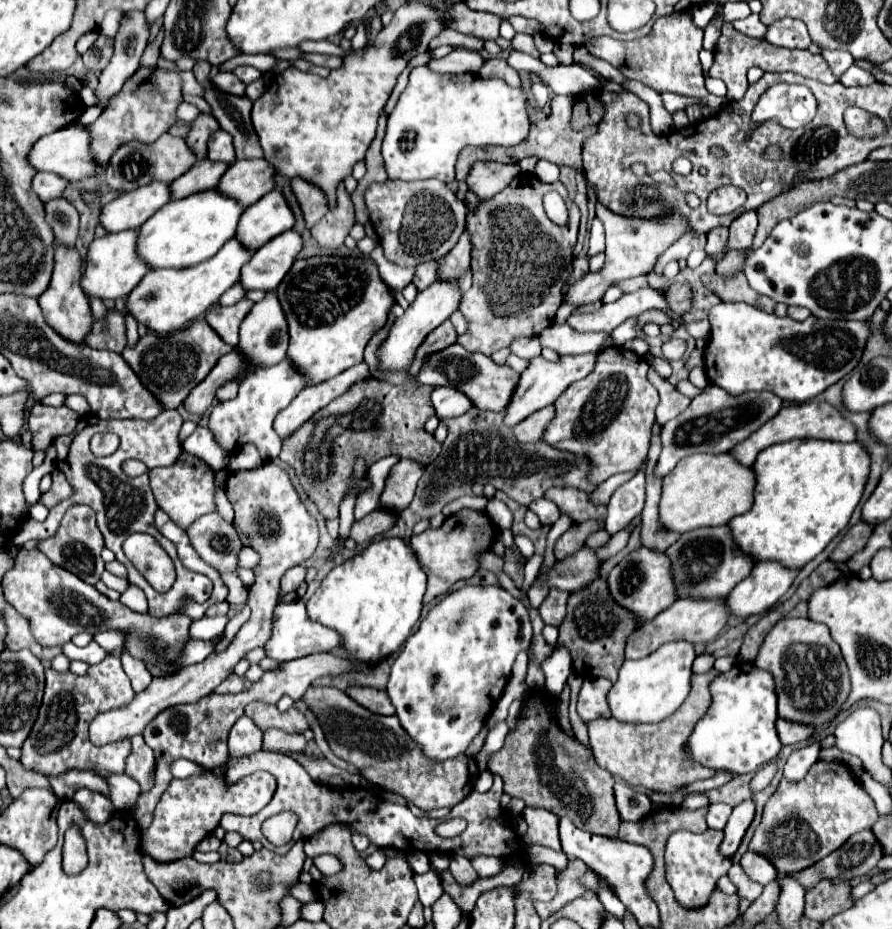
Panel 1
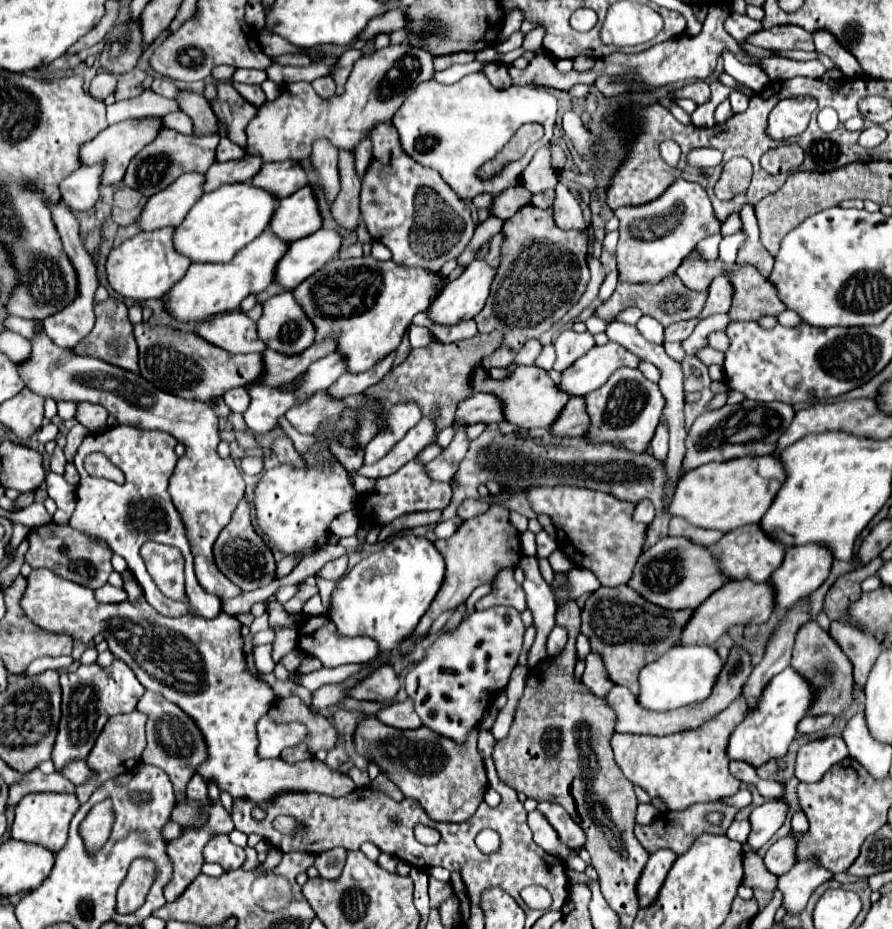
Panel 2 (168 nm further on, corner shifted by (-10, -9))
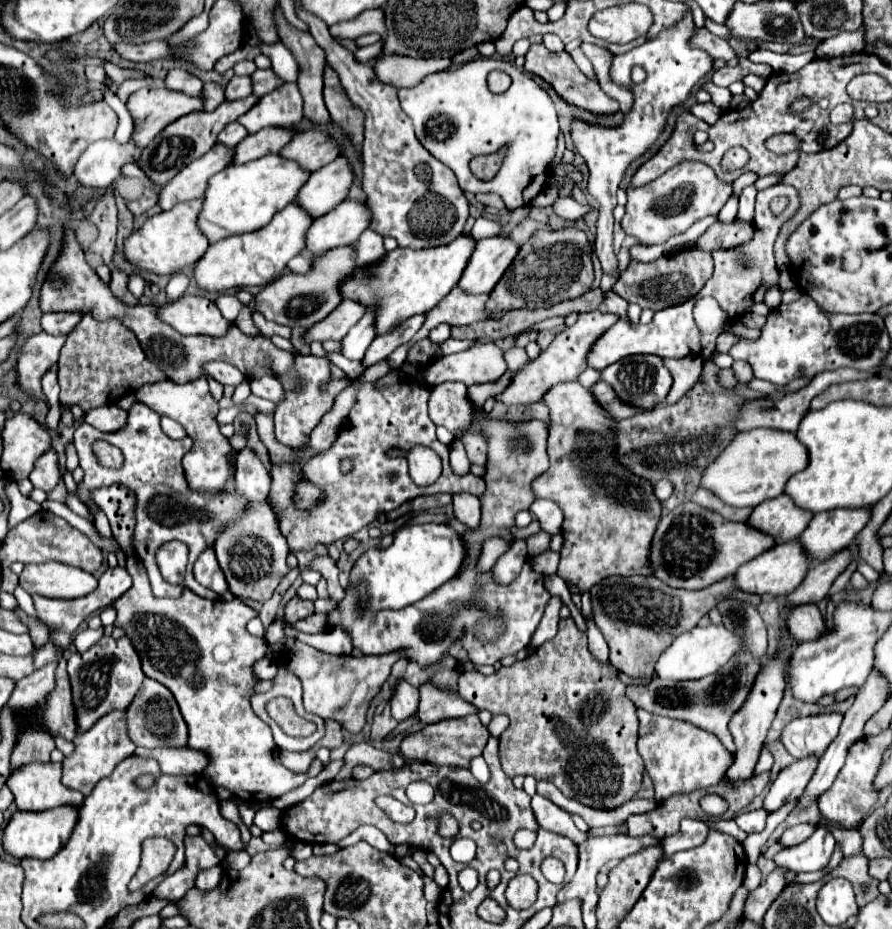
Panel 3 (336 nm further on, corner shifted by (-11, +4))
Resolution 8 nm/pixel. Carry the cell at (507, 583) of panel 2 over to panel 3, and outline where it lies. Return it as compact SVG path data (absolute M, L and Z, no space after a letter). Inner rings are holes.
M523 565L521 575L511 585L497 585L489 579L483 581L483 575L477 575L475 569L467 569L441 585L435 593L427 595L423 601L409 605L399 611L385 611L385 613L365 613L359 615L355 609L355 593L347 593L347 597L329 613L329 629L341 627L355 649L363 651L365 655L383 655L393 651L405 651L407 659L415 659L421 667L433 665L447 655L447 647L459 639L461 629L465 629L463 647L469 651L469 657L477 665L493 665L495 661L503 659L505 655L517 653L525 649L541 621L543 609L549 601L549 593L543 587L543 575L535 573L529 565ZM501 609L507 621L507 633L495 645L483 645L475 641L473 627L483 613L495 613Z

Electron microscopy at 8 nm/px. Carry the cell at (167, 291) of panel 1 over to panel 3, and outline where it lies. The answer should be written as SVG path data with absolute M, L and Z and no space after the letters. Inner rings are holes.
M289 203L263 229L257 229L255 233L241 233L235 237L227 237L223 241L217 241L215 245L209 245L209 249L195 263L195 269L193 269L197 287L207 293L221 295L241 287L267 285L269 281L281 275L289 259L293 259L303 251L305 233L311 221L313 219L297 203Z

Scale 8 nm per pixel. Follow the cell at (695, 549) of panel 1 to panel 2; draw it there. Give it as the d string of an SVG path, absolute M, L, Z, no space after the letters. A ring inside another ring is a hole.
M750 524L750 526L742 526L738 530L732 530L728 534L724 534L724 538L712 546L708 546L712 550L714 556L720 558L722 564L722 572L730 578L730 580L742 580L742 578L752 578L754 582L764 582L772 576L772 572L782 564L786 546L782 546L782 542L770 538L764 530L760 530L760 524Z

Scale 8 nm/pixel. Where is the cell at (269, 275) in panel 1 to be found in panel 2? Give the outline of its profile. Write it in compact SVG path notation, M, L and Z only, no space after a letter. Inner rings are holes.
M318 230L290 244L286 256L276 268L276 282L294 290L308 276L318 272L326 262L338 256L342 236L336 230Z

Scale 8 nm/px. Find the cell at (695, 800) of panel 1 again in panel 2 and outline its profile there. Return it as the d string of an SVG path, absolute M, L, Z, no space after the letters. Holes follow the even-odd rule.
M742 788L738 794L730 796L730 798L728 798L728 802L730 802L730 804L734 804L734 806L742 806L742 808L744 808L744 806L748 806L748 804L752 802L752 792L750 792L748 788Z

